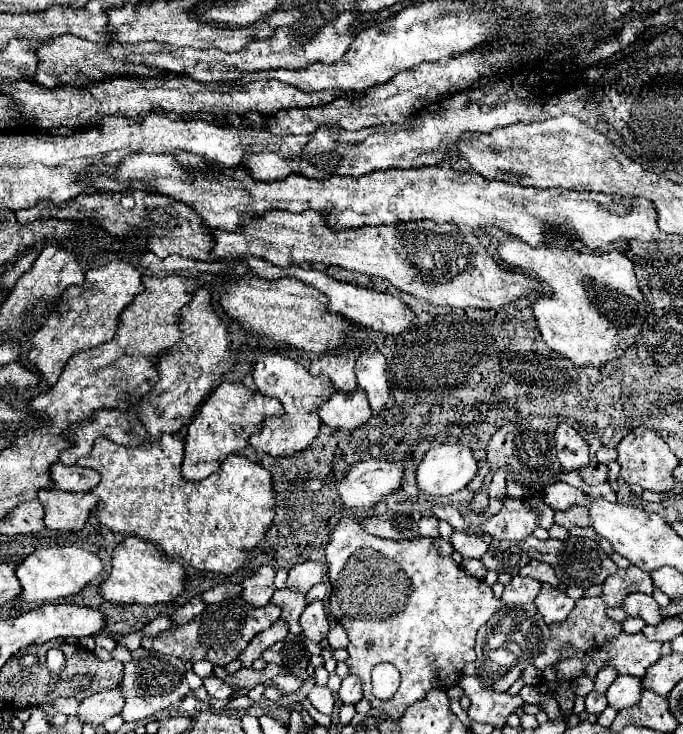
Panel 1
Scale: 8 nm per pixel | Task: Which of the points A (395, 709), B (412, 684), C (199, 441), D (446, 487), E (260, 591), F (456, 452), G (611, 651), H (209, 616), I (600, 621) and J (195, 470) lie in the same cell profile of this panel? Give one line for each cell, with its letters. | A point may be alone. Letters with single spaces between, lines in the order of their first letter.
A B
C J
D F
E
G
H
I

